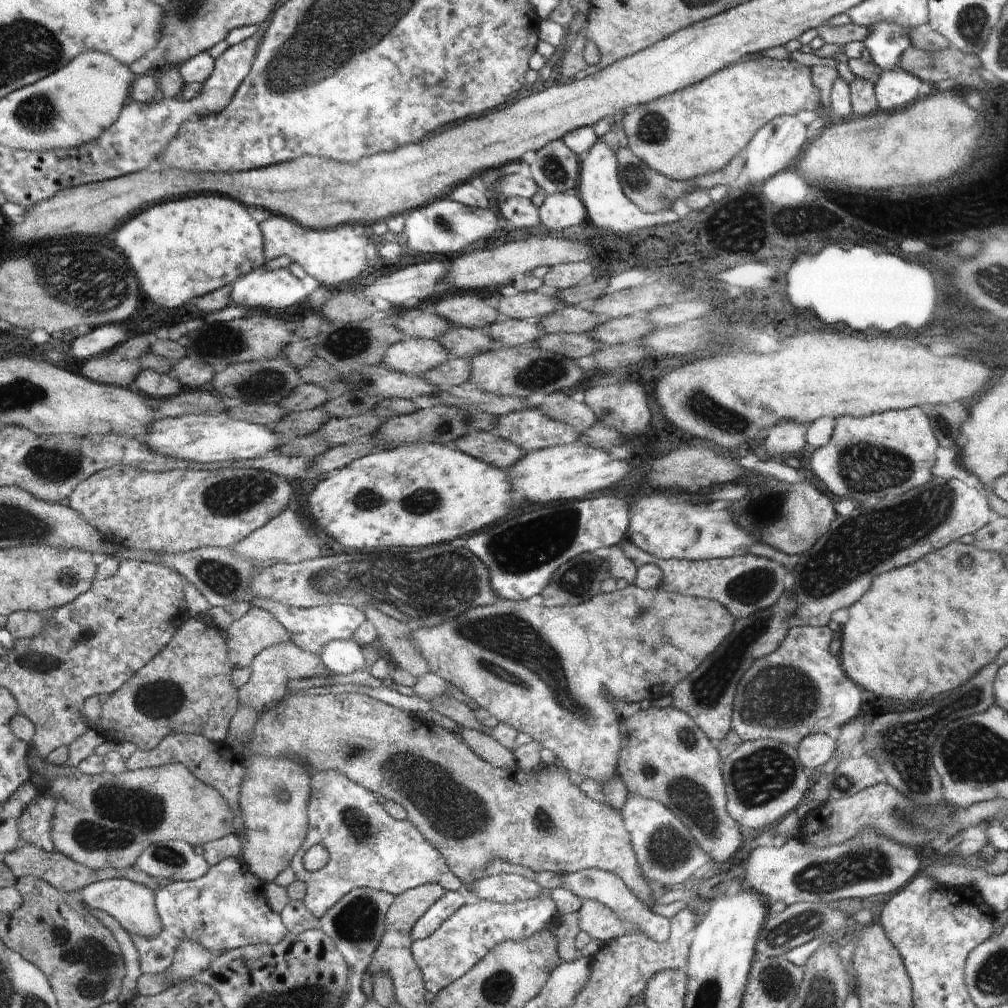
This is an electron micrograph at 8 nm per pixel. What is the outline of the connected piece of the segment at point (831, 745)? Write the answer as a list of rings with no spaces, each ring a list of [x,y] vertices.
[[[812,733],[804,738],[796,747],[797,753],[801,755],[802,766],[816,770],[824,762],[828,762],[836,750],[837,742],[828,734]]]

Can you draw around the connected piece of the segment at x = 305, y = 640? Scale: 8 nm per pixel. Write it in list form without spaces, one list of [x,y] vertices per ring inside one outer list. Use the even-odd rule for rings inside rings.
[[[254,597],[250,600],[250,604],[254,607],[260,607],[265,611],[270,611],[281,621],[284,628],[289,630],[291,640],[299,649],[318,656],[320,656],[321,651],[330,641],[352,640],[358,628],[366,621],[364,611],[360,610],[358,607],[340,603],[299,609],[296,607],[289,607],[288,605],[276,601]]]

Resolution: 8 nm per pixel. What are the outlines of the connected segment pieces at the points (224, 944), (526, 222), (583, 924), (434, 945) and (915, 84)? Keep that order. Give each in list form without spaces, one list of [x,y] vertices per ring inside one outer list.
[[[236,857],[211,866],[208,872],[200,878],[191,881],[172,881],[172,884],[158,887],[153,893],[156,895],[161,931],[152,938],[131,936],[139,954],[140,968],[143,974],[153,975],[168,970],[173,963],[179,944],[184,940],[200,943],[214,955],[246,945],[277,945],[286,938],[289,929],[280,920],[280,916],[268,908],[266,896],[262,890],[262,881],[242,859]]]
[[[508,197],[504,204],[496,207],[500,214],[504,214],[514,224],[514,228],[524,228],[524,230],[538,228],[541,231],[539,208],[530,199]]]
[[[592,899],[581,902],[576,922],[579,924],[579,930],[589,934],[591,940],[602,940],[604,942],[616,937],[642,932],[638,923],[624,922],[605,904]]]
[[[544,890],[536,898],[516,901],[515,903],[497,903],[486,899],[462,905],[454,911],[430,936],[412,942],[413,958],[421,969],[425,979],[425,989],[440,992],[445,986],[457,981],[486,956],[493,947],[504,941],[521,941],[540,933],[560,914],[555,902]]]
[[[900,68],[883,70],[875,82],[878,108],[889,111],[918,99],[921,80]]]

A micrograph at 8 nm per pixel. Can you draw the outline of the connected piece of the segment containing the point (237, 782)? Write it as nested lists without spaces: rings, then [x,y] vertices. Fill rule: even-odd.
[[[170,733],[160,742],[156,749],[143,751],[136,749],[136,752],[125,761],[130,771],[159,767],[170,763],[180,763],[189,767],[193,774],[201,779],[202,782],[216,787],[219,793],[226,799],[226,802],[233,808],[233,827],[234,834],[240,838],[245,838],[245,826],[241,813],[241,786],[244,785],[245,778],[249,775],[249,769],[246,766],[246,756],[236,750],[229,748],[227,740],[214,742],[204,738],[201,734],[194,733]]]

